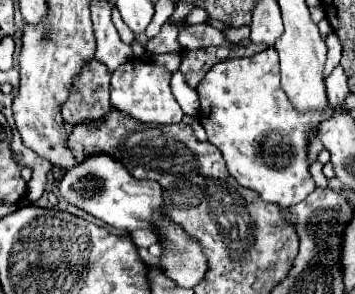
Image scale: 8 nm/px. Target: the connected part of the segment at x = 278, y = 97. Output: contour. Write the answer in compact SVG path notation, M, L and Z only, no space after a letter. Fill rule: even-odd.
M273 47L243 59L225 59L211 67L197 85L201 109L199 123L207 131L209 143L213 143L227 163L229 173L247 189L257 191L265 201L291 207L303 201L317 185L307 167L307 131L327 115L295 115L285 91L279 85L279 55Z

